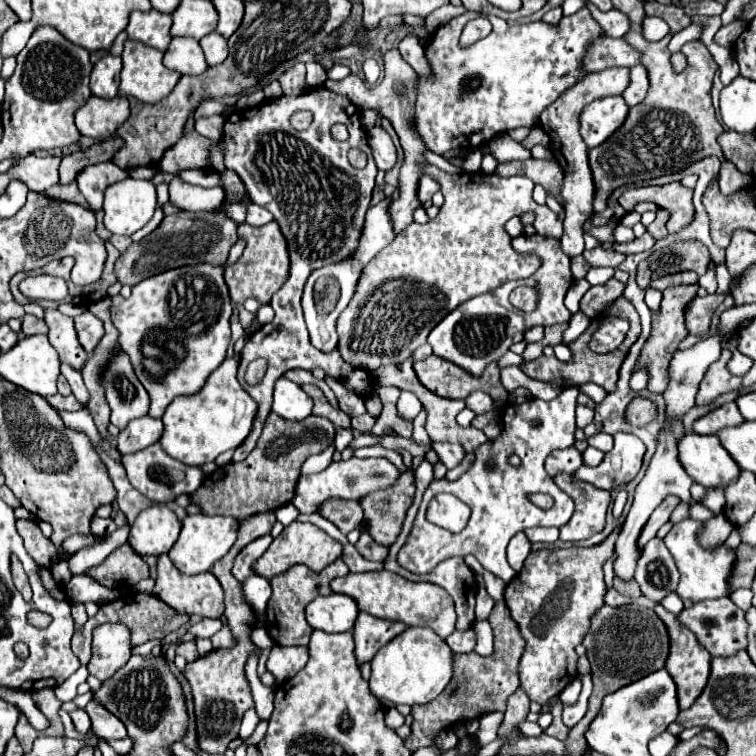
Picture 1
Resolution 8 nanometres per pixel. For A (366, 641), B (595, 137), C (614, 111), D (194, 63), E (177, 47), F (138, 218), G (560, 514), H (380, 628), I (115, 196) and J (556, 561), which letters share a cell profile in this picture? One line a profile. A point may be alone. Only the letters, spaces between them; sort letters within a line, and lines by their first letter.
A H
B C
D E
F I
G
J

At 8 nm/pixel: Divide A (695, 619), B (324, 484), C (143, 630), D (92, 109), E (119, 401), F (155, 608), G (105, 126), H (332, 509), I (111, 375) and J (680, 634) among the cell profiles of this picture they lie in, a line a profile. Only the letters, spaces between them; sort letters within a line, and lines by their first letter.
A
B
C F
D G
E I
H
J

